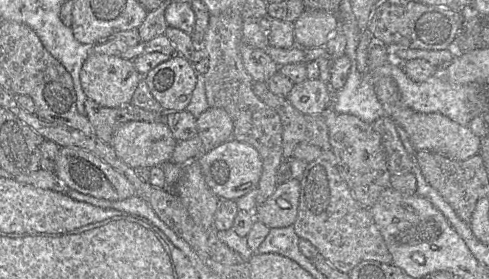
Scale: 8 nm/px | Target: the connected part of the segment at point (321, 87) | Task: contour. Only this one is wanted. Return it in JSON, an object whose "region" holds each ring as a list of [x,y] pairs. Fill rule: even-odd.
{"region":[[[307,79],[295,84],[287,99],[298,111],[308,115],[323,115],[332,105],[333,90],[321,79]]]}

